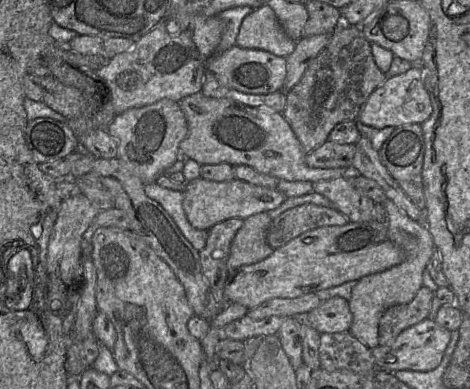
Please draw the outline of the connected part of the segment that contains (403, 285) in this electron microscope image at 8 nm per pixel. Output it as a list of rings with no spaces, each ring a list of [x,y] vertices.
[[[388,198],[382,205],[386,211],[387,238],[404,252],[405,259],[385,271],[362,277],[352,289],[351,298],[348,300],[353,315],[349,332],[370,350],[379,345],[378,330],[382,314],[391,306],[409,303],[413,300],[423,286],[423,272],[435,251],[432,236],[424,221],[411,219]]]

